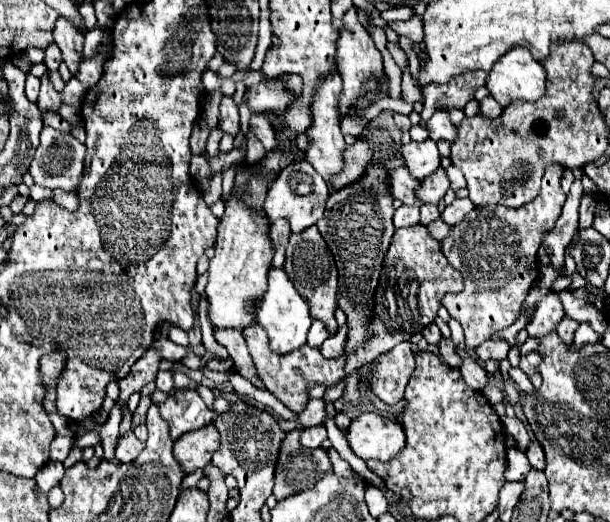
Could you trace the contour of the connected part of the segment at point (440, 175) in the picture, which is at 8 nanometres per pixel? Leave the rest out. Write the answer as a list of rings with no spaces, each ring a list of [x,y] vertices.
[[[443,168],[433,172],[429,178],[425,178],[417,190],[417,196],[423,204],[439,204],[449,190],[449,178]]]

